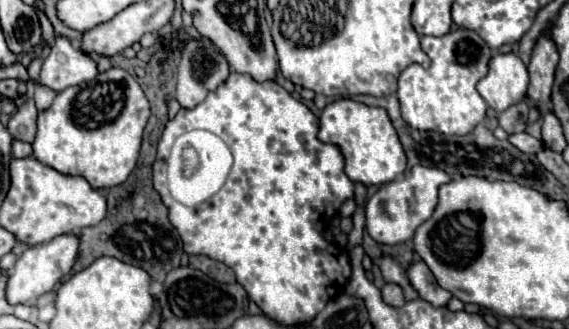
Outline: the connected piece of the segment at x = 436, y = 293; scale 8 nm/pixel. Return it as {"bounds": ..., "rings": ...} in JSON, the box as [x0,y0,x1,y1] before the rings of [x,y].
{"bounds":[405,260,451,308],"rings":[[[413,260],[405,268],[405,276],[409,278],[411,286],[417,290],[419,298],[433,304],[435,308],[441,308],[451,300],[451,294],[437,284],[435,276],[429,272],[429,268],[427,268],[427,264],[423,260]]]}

